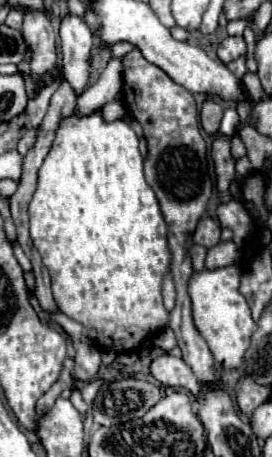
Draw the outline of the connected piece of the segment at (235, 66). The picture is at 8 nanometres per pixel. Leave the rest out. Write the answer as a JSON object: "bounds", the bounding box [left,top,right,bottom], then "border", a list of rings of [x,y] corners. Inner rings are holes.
{"bounds":[229,57,247,95],"border":[[[239,57],[239,59],[235,59],[235,61],[231,61],[229,65],[229,71],[235,75],[235,77],[239,77],[239,83],[241,83],[241,89],[243,89],[243,93],[247,95],[247,87],[243,85],[243,81],[241,81],[241,77],[247,73],[247,69],[245,69],[245,57]]]}

